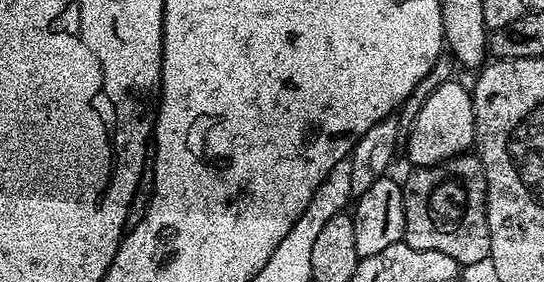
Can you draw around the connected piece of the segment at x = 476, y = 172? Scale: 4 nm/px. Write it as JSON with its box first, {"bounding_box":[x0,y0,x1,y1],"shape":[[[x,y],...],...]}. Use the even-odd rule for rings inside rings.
{"bounding_box":[404,153,491,265],"shape":[[[462,153],[453,159],[447,159],[436,167],[430,167],[420,179],[413,175],[404,180],[405,193],[405,238],[404,243],[411,249],[435,249],[435,253],[447,253],[459,265],[481,262],[489,257],[491,237],[487,225],[487,209],[485,208],[485,174],[483,165],[476,154]]]}

